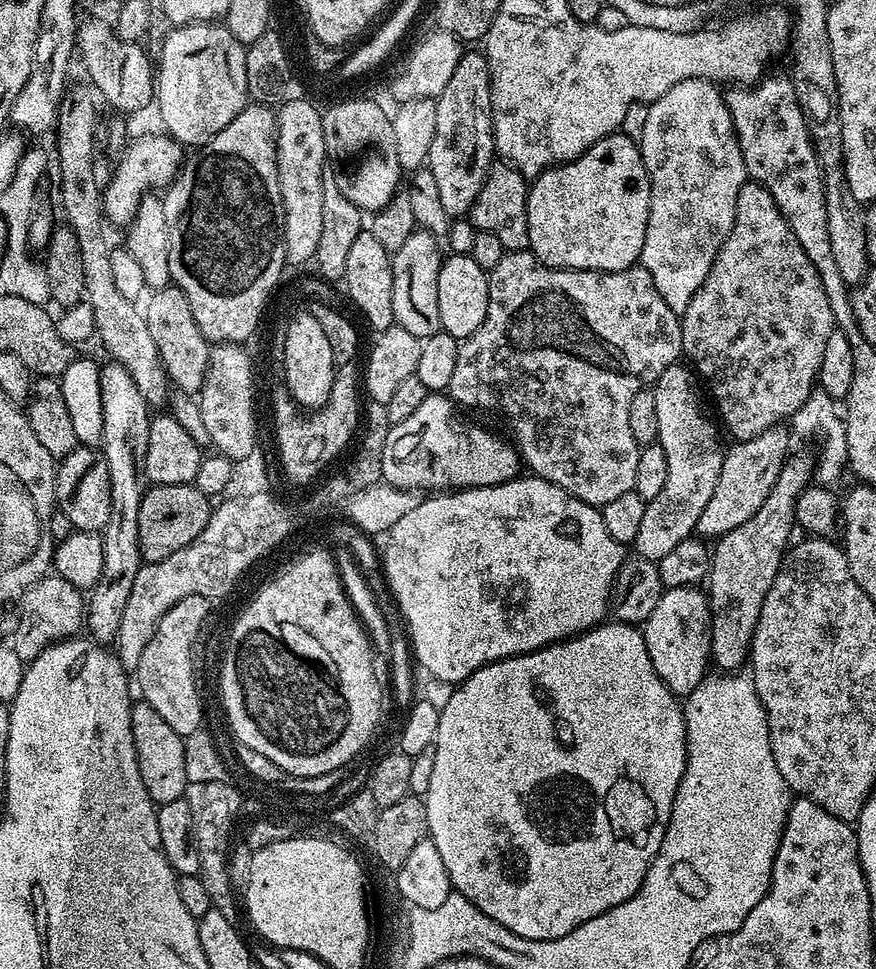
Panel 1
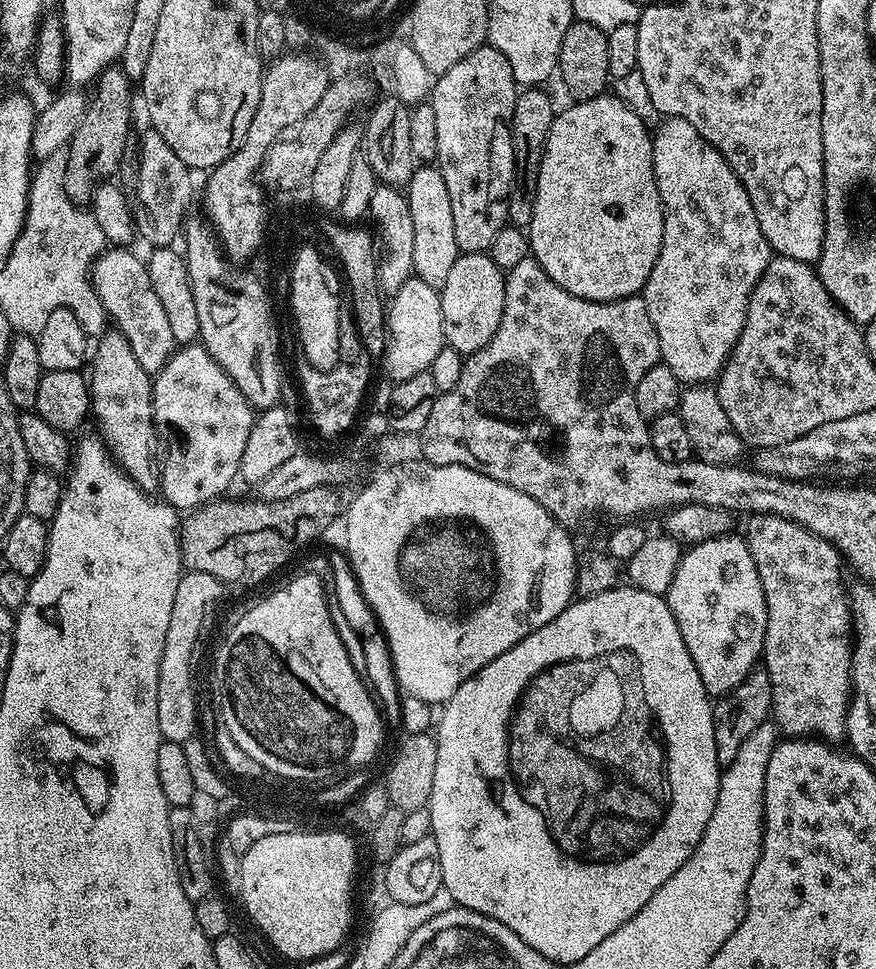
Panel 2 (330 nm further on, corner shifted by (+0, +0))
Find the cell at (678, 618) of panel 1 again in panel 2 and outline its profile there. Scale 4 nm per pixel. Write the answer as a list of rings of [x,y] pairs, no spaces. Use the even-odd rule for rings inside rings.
[[[725,534],[691,545],[681,555],[680,564],[666,593],[668,608],[678,622],[682,642],[686,642],[686,650],[690,650],[690,658],[694,658],[694,666],[698,666],[702,686],[706,686],[712,698],[733,692],[748,677],[761,659],[766,638],[768,607],[762,594],[762,582],[758,578],[758,566],[754,566],[747,539],[743,535],[736,535]]]

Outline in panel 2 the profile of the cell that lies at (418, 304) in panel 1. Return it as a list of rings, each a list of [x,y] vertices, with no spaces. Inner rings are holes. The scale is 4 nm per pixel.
[[[420,166],[406,186],[406,195],[410,202],[410,215],[414,222],[414,275],[426,286],[439,290],[446,282],[454,262],[462,255],[458,238],[454,238],[454,210],[450,207],[450,190],[446,190],[446,178],[442,178],[439,167]]]

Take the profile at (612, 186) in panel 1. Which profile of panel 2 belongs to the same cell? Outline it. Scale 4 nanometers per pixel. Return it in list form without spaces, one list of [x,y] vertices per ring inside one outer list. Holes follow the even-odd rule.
[[[614,94],[595,96],[589,100],[576,100],[569,108],[564,108],[555,113],[550,126],[550,134],[546,138],[546,146],[542,154],[542,162],[538,170],[538,186],[534,198],[534,218],[527,226],[528,243],[531,255],[546,270],[546,274],[562,290],[574,294],[583,300],[625,300],[627,296],[643,293],[646,282],[650,278],[650,270],[654,270],[654,262],[658,262],[658,254],[662,246],[662,234],[664,233],[664,207],[658,194],[656,175],[652,165],[652,136],[649,125],[644,124]]]

